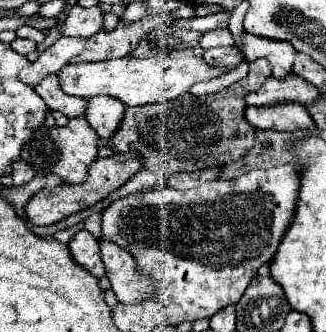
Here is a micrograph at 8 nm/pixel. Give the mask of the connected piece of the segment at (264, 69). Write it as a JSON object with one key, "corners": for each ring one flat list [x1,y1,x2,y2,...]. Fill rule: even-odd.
{"corners":[[260,58,250,62,246,78,222,92,208,96,182,94,164,104,126,108,124,120,118,132,108,140,108,146,112,146,114,152,144,154,146,168,158,168,164,176,172,176,176,172,194,172,208,166,224,168,226,164,234,164,256,146,258,128,250,126,244,118,244,98,248,92,258,90,270,76,270,64]]}

